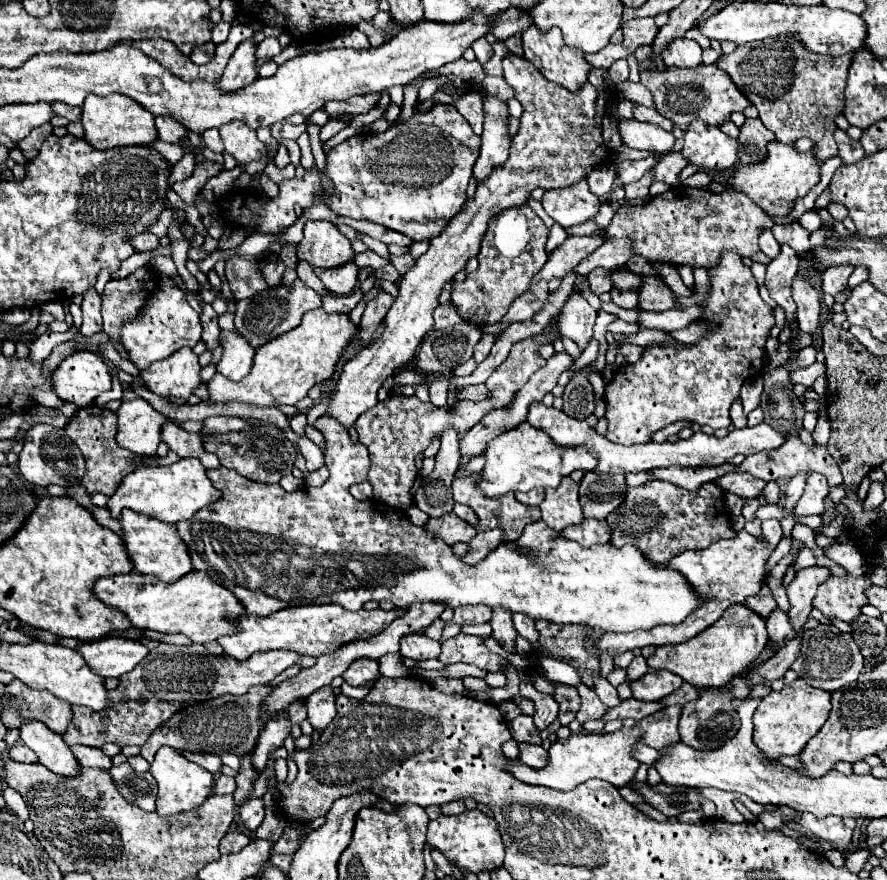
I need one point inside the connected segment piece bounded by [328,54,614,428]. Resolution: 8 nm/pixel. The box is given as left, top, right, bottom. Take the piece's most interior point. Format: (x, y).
(560, 140)

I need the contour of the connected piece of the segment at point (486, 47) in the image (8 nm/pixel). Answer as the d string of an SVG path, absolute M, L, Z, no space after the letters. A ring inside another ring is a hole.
M486 38L476 40L476 42L472 44L472 50L474 50L476 60L478 60L480 64L486 64L486 62L490 60L490 56L492 56L492 46L486 42Z

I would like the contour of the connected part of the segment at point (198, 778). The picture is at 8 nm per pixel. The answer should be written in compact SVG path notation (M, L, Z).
M164 746L156 752L156 758L150 766L150 774L156 778L156 784L158 784L156 812L160 816L174 816L174 814L188 812L188 810L200 806L212 794L212 788L214 788L214 776L208 770L186 760L178 750L168 748L168 746Z

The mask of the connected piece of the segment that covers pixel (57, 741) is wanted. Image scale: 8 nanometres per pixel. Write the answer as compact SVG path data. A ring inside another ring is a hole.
M26 722L20 728L22 742L36 752L40 764L60 776L78 776L80 764L72 754L70 746L62 740L60 734L46 728L42 722Z

